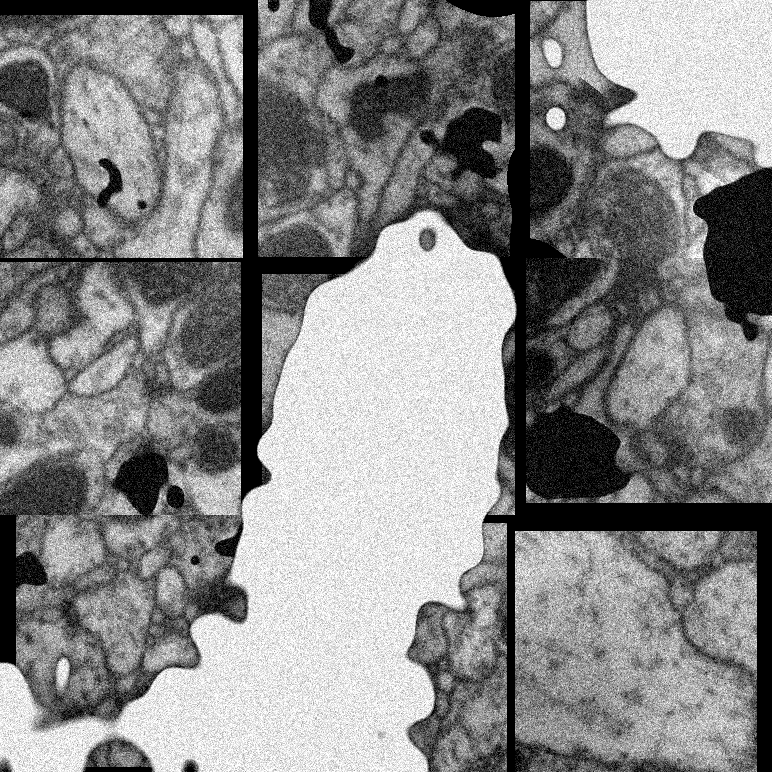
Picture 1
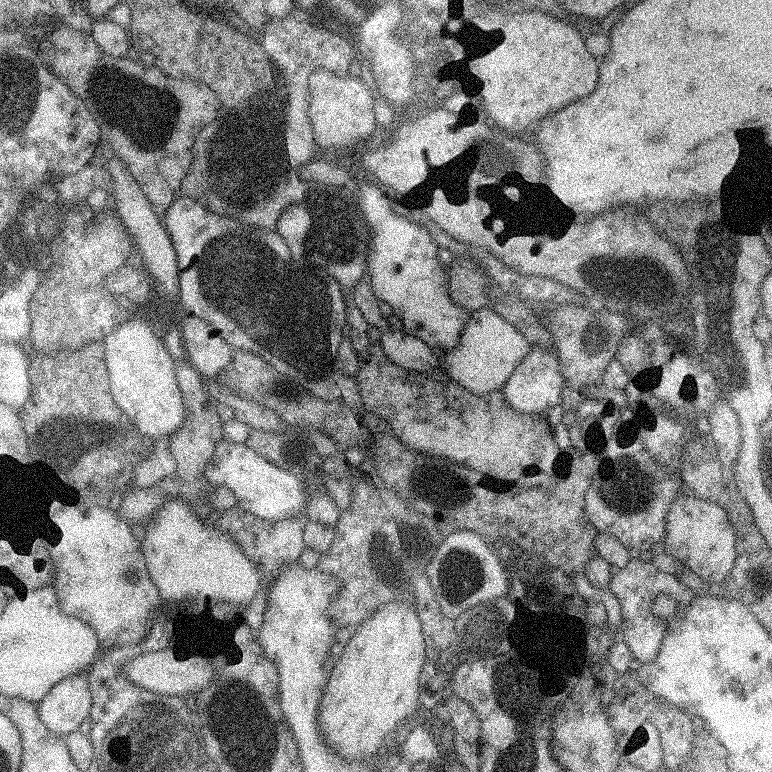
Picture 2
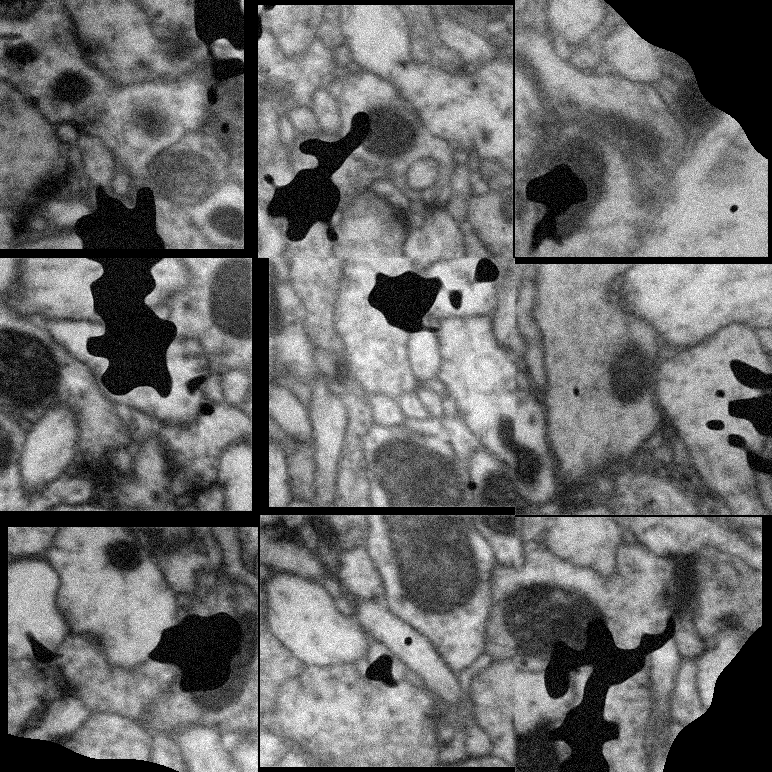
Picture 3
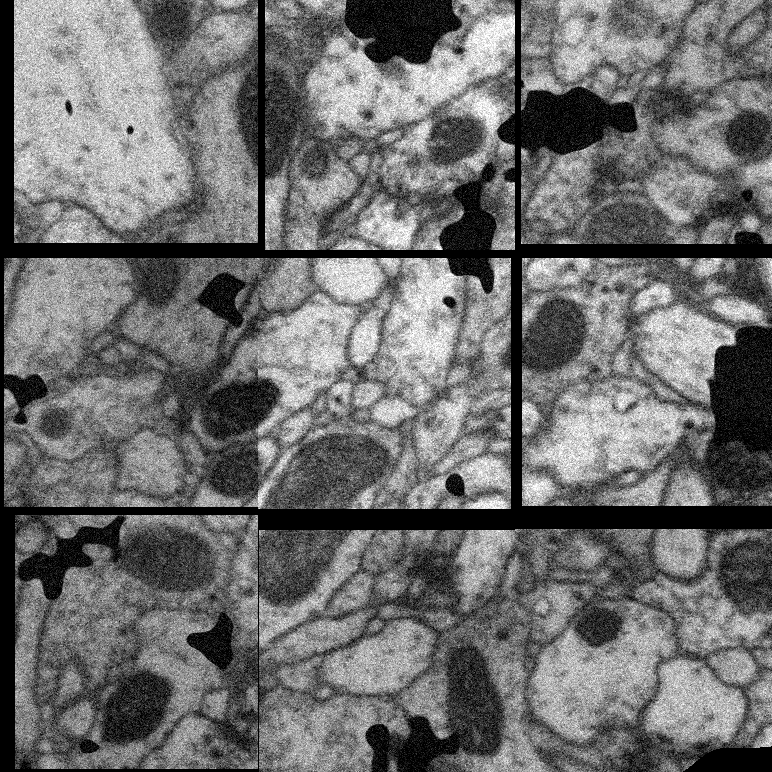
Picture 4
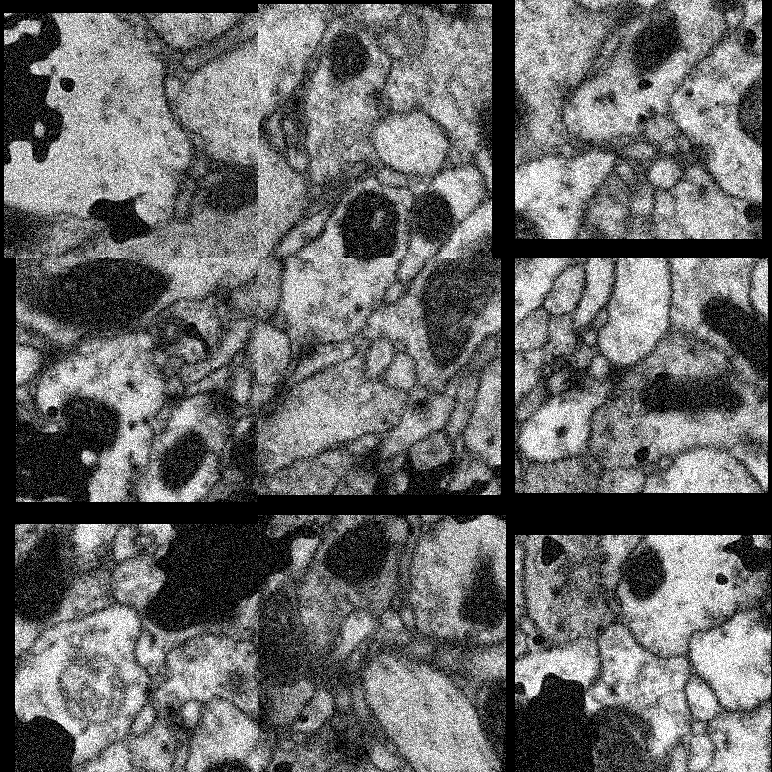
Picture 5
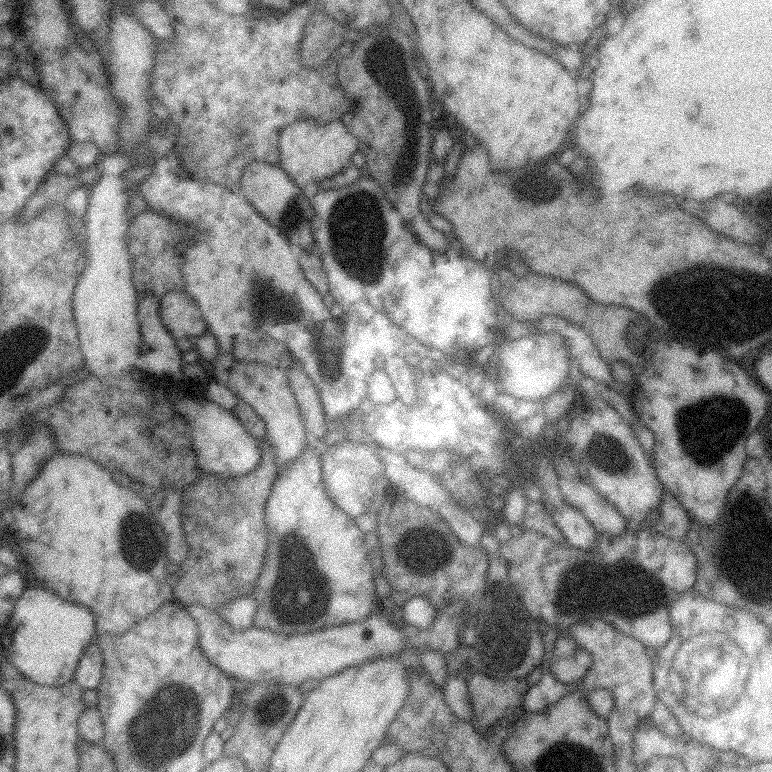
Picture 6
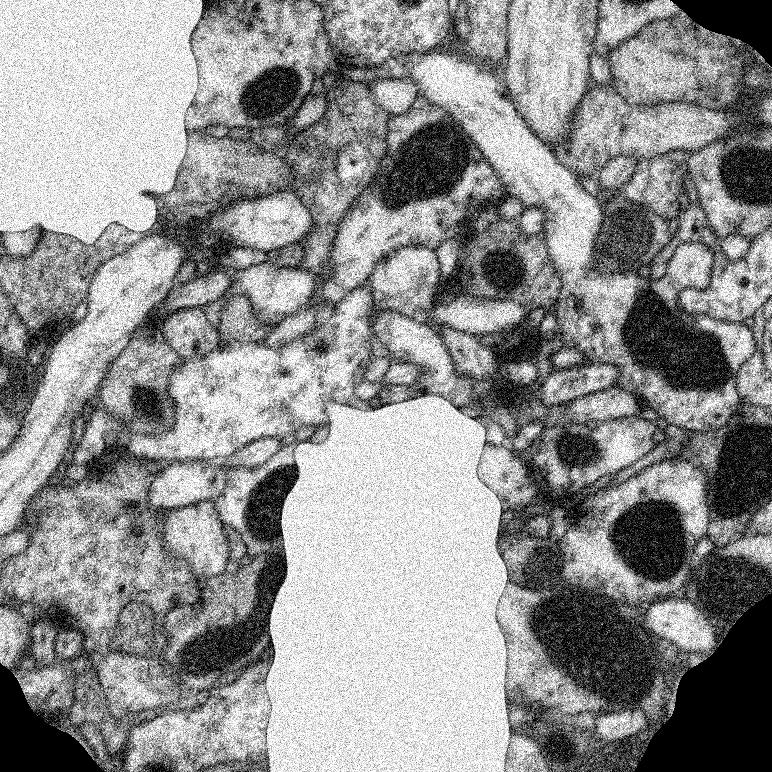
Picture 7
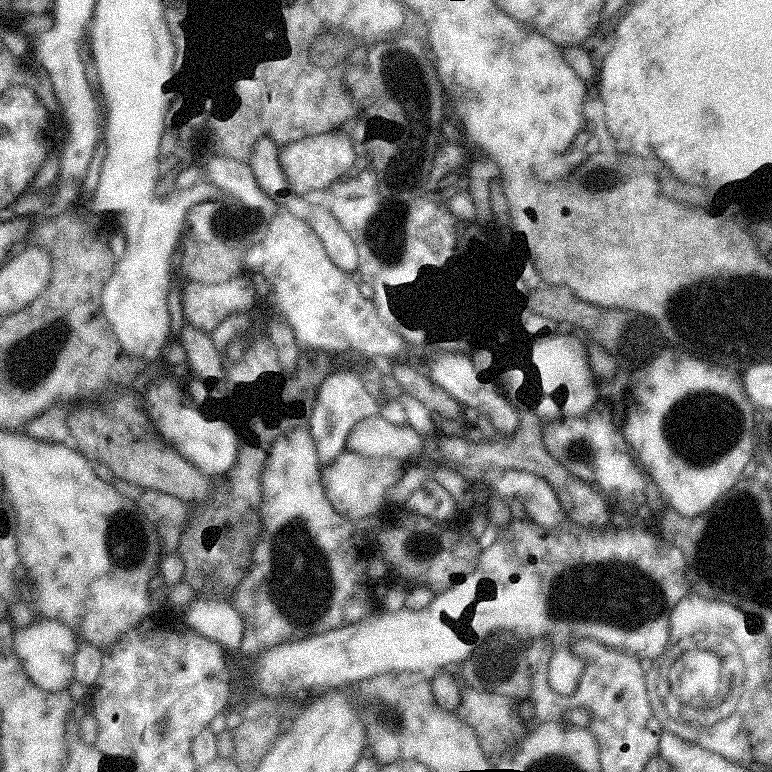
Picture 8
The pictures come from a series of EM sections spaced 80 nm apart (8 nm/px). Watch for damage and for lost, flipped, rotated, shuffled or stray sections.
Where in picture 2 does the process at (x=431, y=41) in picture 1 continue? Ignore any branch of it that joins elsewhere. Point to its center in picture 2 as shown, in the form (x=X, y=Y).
(x=107, y=34)

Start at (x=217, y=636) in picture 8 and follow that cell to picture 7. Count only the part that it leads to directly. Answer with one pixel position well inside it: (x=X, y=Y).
(x=396, y=96)

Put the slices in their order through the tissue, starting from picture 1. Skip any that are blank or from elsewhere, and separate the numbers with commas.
1, 2, 3, 4, 5, 6, 7, 8

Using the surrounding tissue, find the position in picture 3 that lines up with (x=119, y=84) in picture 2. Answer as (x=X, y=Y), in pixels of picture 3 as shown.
(x=542, y=770)

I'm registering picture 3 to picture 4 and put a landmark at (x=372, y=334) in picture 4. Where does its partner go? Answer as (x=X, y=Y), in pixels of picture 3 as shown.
(x=418, y=337)

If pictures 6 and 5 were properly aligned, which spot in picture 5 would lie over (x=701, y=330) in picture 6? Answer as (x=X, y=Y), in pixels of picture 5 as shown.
(x=104, y=323)

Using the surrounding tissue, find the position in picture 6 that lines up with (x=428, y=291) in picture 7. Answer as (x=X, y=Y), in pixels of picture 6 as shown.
(x=380, y=481)

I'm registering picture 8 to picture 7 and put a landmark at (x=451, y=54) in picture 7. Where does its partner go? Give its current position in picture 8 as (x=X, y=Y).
(x=247, y=685)

